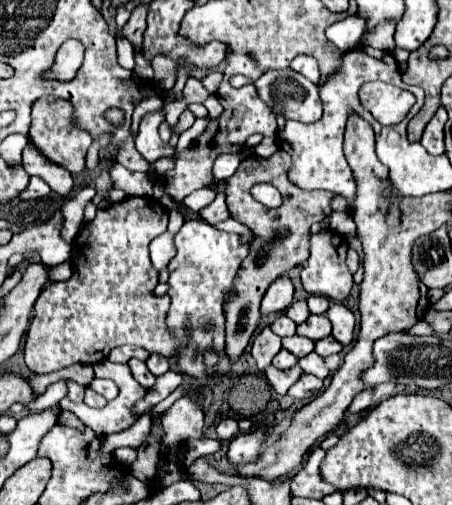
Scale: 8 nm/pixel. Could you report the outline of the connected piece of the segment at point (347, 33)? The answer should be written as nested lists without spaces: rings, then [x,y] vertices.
[[[348,16],[348,18],[340,20],[340,22],[334,22],[334,24],[326,30],[326,38],[328,38],[332,44],[336,44],[342,52],[348,52],[348,50],[360,46],[360,34],[364,32],[364,30],[362,30],[362,28],[364,28],[362,24],[364,24],[364,22],[362,22],[360,18]]]

